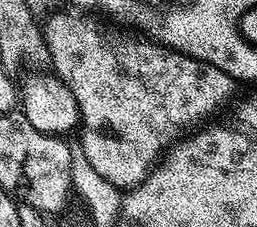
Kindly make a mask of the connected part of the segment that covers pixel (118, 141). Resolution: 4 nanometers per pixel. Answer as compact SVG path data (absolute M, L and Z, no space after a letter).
M61 20L46 33L53 61L52 73L64 86L71 88L79 104L83 130L85 126L80 153L103 179L109 180L122 192L140 186L157 169L170 147L181 142L190 132L204 127L212 114L219 113L236 96L239 87L238 79L227 76L227 72L215 68L215 64L188 58L151 40L141 41L120 42L104 34L99 27L81 20Z

